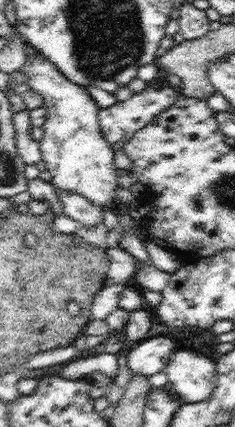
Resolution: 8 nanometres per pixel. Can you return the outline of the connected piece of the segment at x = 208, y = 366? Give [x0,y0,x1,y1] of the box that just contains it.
[164,347,216,405]

